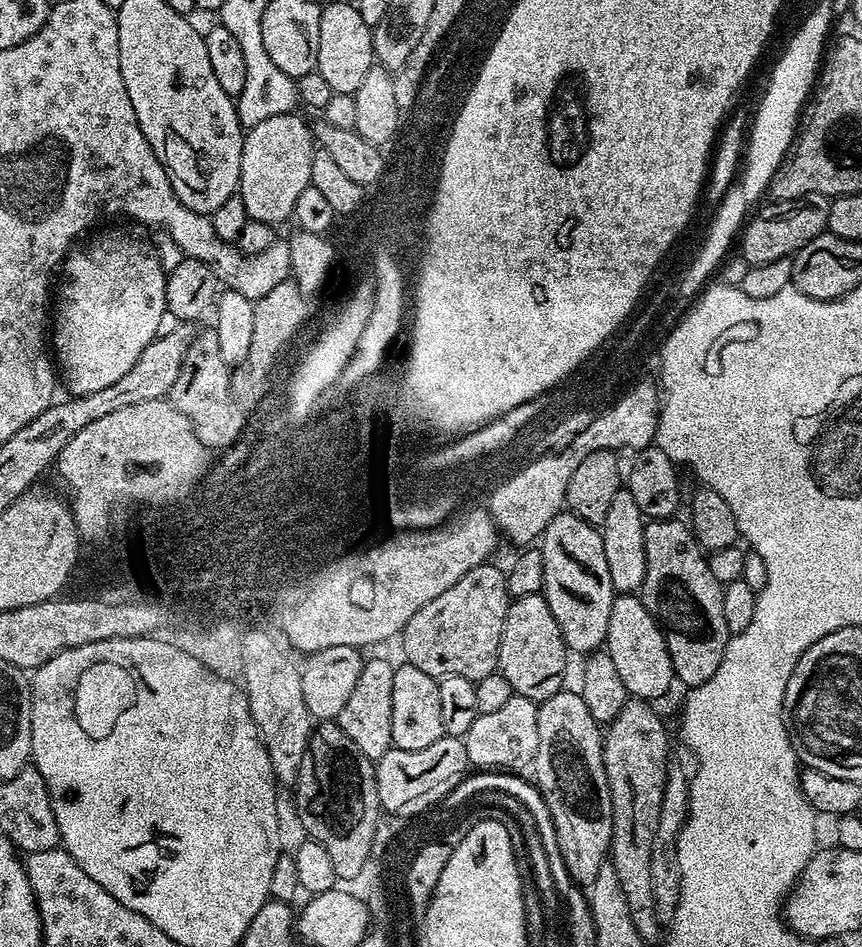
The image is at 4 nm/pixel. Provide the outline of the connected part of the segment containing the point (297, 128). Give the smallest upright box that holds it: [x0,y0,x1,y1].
[238,112,314,226]

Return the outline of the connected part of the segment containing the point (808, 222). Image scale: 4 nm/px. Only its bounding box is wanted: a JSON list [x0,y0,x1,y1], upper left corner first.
[738,194,830,266]

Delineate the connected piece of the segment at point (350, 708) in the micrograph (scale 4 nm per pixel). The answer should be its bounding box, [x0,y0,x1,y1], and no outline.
[338,656,395,762]

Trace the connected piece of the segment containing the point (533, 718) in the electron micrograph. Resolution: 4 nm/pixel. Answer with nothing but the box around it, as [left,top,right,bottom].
[462,694,538,770]

